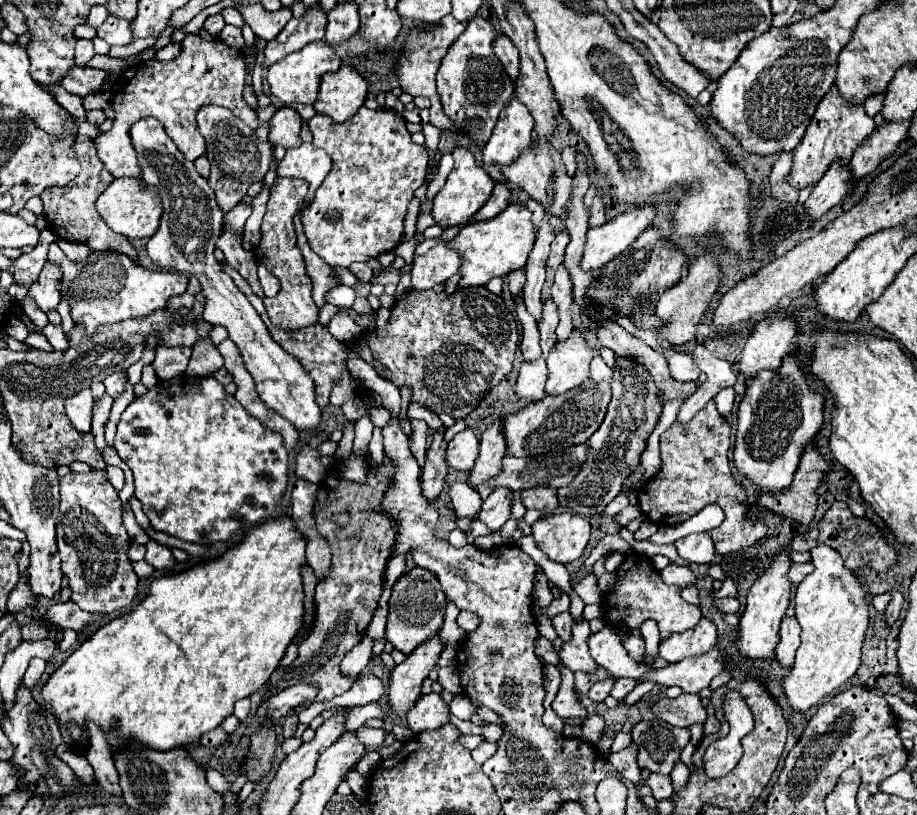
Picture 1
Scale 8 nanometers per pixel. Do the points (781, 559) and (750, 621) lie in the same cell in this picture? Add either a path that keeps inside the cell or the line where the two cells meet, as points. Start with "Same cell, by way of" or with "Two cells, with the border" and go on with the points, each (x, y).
Same cell, by way of (765, 602)

